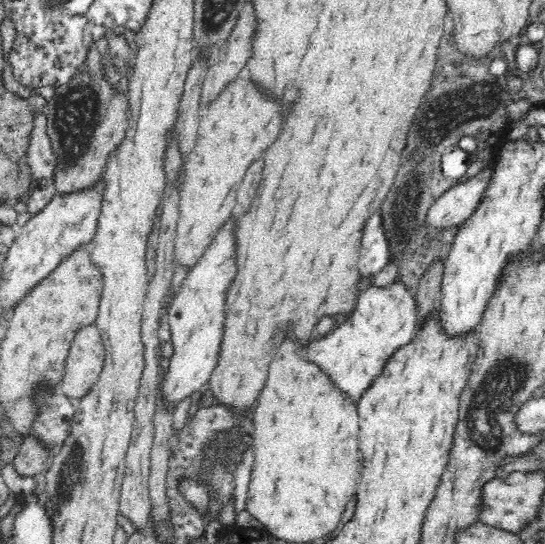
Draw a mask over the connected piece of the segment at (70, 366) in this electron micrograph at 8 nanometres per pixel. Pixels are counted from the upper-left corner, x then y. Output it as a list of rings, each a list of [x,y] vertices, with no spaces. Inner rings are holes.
[[[95,320],[74,337],[59,392],[74,402],[79,401],[98,382],[105,360],[105,344]]]

